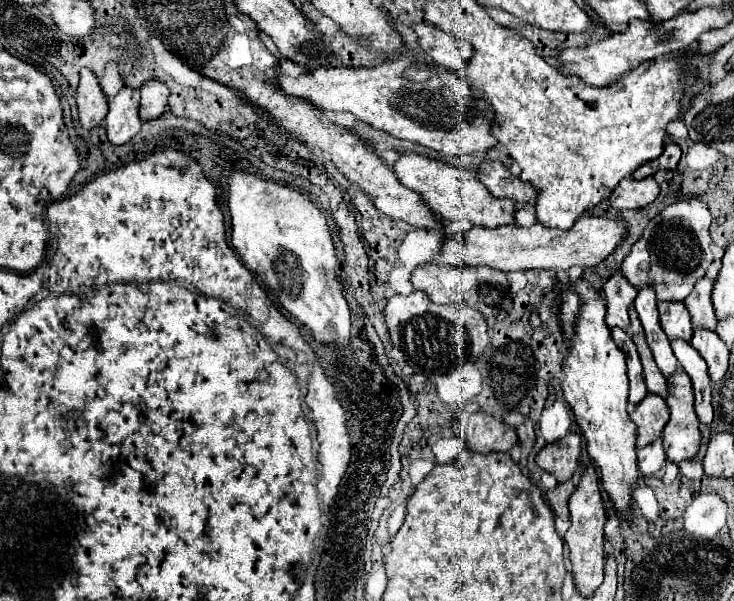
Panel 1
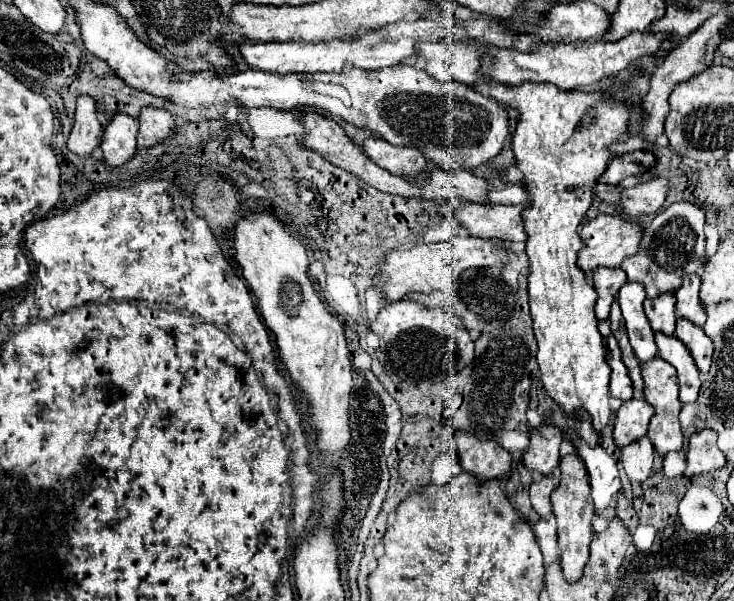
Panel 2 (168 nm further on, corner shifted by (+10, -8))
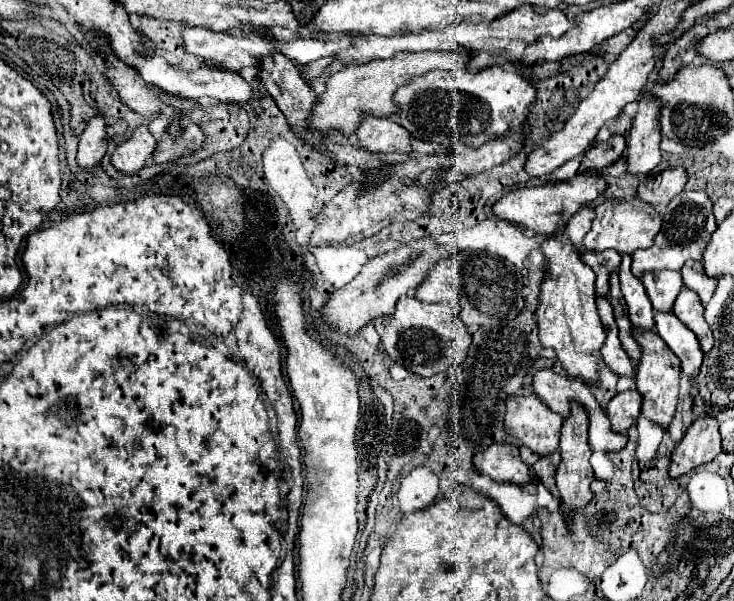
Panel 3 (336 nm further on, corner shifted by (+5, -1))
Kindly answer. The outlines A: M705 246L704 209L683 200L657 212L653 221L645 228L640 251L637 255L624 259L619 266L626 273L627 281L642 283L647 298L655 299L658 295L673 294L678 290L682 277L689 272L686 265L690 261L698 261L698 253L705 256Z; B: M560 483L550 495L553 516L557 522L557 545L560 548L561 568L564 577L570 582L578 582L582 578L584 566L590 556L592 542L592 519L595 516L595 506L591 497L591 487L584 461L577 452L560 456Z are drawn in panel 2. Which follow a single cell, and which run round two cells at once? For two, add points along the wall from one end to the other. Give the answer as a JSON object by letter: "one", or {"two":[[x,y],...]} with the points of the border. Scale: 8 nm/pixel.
{"A":"one","B":"one"}

